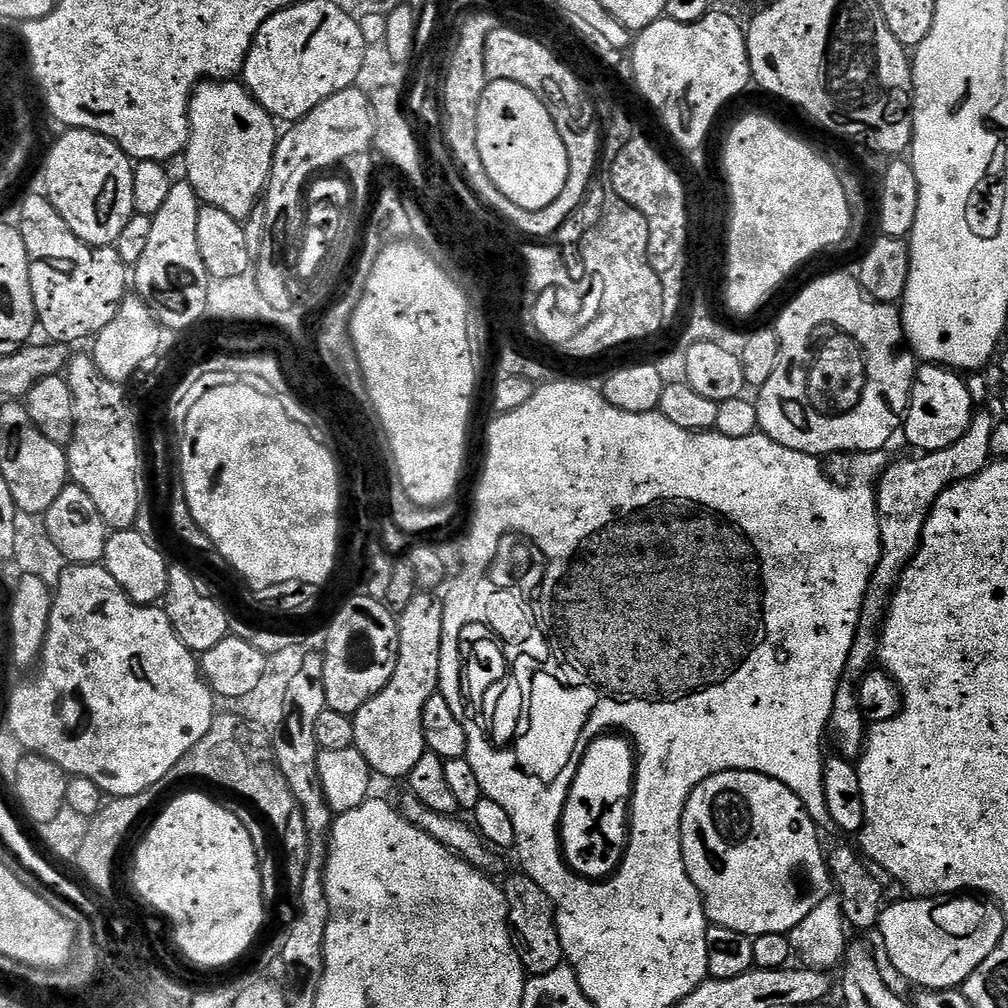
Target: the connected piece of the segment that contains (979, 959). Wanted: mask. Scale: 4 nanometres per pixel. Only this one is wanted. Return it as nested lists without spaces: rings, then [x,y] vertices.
[[[952,894],[947,898],[904,898],[897,904],[889,903],[880,913],[878,933],[884,939],[884,952],[892,963],[892,968],[904,980],[909,980],[920,990],[933,988],[959,989],[965,980],[990,958],[994,946],[1006,930],[1005,913],[999,904],[988,898],[977,898],[972,894]]]

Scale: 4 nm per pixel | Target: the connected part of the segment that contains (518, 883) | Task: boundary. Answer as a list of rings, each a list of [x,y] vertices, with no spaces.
[[[523,874],[510,877],[503,889],[504,899],[508,901],[508,927],[512,933],[512,944],[525,973],[528,976],[550,974],[550,970],[561,967],[566,957],[556,929],[556,908],[551,898],[530,877]]]

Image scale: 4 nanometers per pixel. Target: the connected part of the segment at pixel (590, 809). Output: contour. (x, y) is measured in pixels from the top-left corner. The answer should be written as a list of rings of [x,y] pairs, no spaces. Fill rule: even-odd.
[[[624,728],[596,732],[594,742],[590,742],[582,758],[582,766],[578,766],[578,776],[586,790],[584,812],[566,812],[560,816],[560,830],[568,832],[572,838],[578,838],[578,842],[600,844],[604,840],[620,840],[616,857],[610,864],[611,871],[603,877],[608,884],[612,884],[612,880],[620,880],[620,872],[624,872],[622,866],[628,864],[628,852],[632,852],[632,832],[636,832],[634,789],[640,776],[636,776],[636,768],[628,768],[628,772],[624,772],[624,764],[620,764],[620,760],[640,760],[640,748],[636,748],[636,740],[632,740]],[[592,760],[596,760],[596,776],[592,776]]]

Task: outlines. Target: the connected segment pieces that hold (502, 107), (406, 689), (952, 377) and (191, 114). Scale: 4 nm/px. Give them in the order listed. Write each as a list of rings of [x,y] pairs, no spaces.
[[[493,80],[484,88],[478,106],[478,154],[486,174],[498,190],[522,210],[538,211],[550,206],[566,184],[567,158],[566,146],[562,146],[562,134],[550,118],[550,110],[538,102],[538,98],[526,86],[518,82]]]
[[[417,594],[398,614],[400,625],[400,649],[398,662],[390,682],[366,706],[352,716],[355,747],[366,758],[377,777],[407,778],[414,770],[418,758],[424,753],[422,734],[422,710],[426,702],[437,695],[440,686],[440,651],[442,650],[442,610],[445,605],[432,594]]]
[[[921,363],[917,367],[916,381],[912,384],[912,393],[908,399],[908,410],[904,414],[902,436],[921,453],[941,452],[954,446],[954,442],[966,434],[973,415],[974,407],[965,377],[939,364]]]
[[[235,79],[205,80],[204,83],[196,85],[192,90],[192,101],[188,103],[188,121],[190,122],[190,134],[188,135],[188,144],[182,153],[185,172],[183,172],[183,175],[186,177],[188,185],[196,192],[196,197],[204,204],[214,206],[218,210],[223,210],[226,214],[230,214],[230,218],[234,218],[235,220],[241,222],[247,220],[251,212],[257,211],[258,205],[261,203],[262,197],[265,195],[268,187],[268,179],[271,178],[273,173],[272,164],[276,160],[276,145],[278,143],[278,132],[276,136],[277,121],[248,93],[243,83],[237,82]]]

